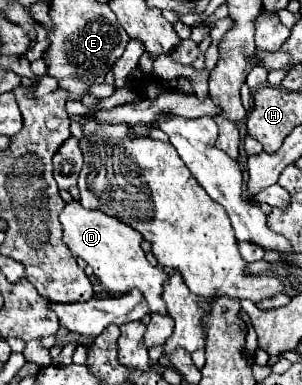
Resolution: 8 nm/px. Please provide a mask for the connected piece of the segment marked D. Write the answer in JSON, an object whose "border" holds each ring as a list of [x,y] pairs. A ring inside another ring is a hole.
{"border":[[[79,201],[67,203],[59,215],[59,221],[63,225],[65,245],[71,249],[71,253],[75,257],[81,257],[83,261],[87,261],[87,265],[93,267],[95,277],[107,289],[119,291],[119,293],[139,289],[145,295],[145,301],[149,303],[153,313],[167,313],[161,295],[163,295],[163,283],[169,275],[163,269],[153,267],[147,261],[145,251],[141,249],[143,237],[139,237],[139,233],[135,233],[135,229],[131,229],[129,225],[123,225],[123,221],[119,221],[107,213],[83,209],[83,205]]]}

